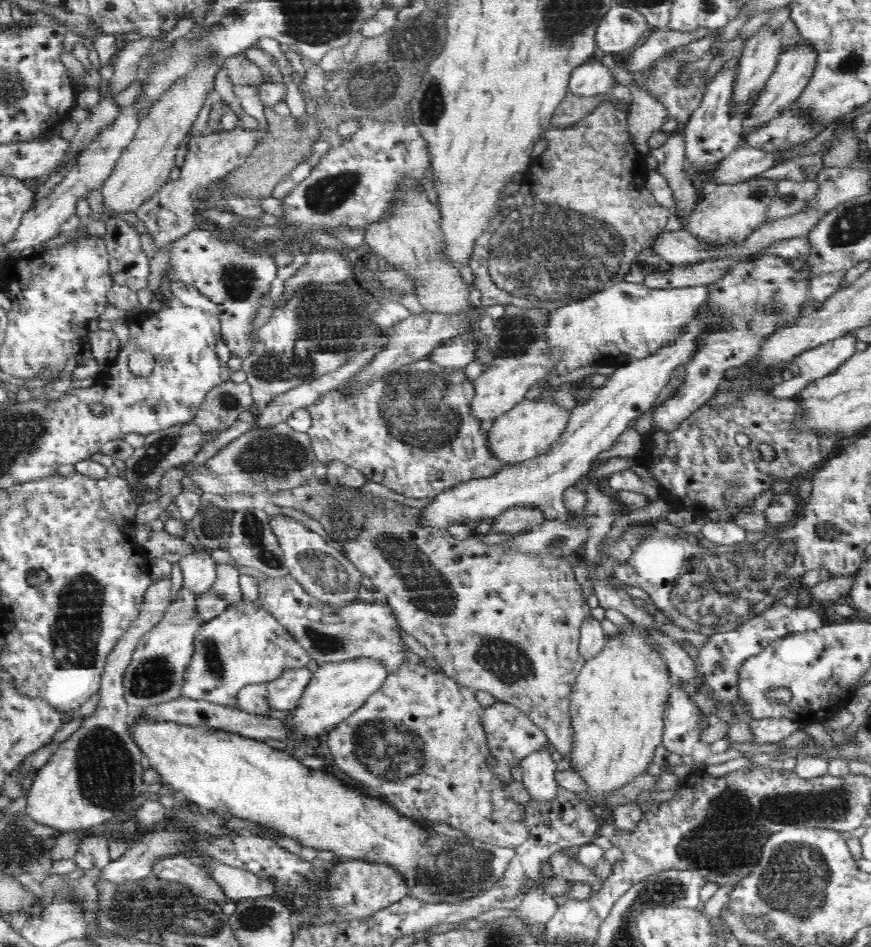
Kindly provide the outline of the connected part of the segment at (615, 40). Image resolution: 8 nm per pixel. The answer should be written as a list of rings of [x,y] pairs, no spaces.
[[[614,4],[596,30],[599,55],[618,54],[635,48],[642,36],[648,36],[651,30],[646,17],[638,10]]]

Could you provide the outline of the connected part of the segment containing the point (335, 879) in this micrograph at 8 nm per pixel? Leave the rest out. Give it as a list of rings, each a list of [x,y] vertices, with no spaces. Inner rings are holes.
[[[351,859],[335,862],[328,871],[328,892],[322,892],[322,900],[314,902],[302,910],[292,909],[292,928],[295,930],[304,923],[328,924],[344,918],[366,917],[378,909],[398,902],[409,894],[410,886],[404,873],[400,873],[392,863]]]

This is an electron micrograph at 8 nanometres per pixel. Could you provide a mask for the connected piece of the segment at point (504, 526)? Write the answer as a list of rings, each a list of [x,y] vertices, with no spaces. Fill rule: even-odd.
[[[514,505],[493,518],[492,532],[515,535],[546,524],[548,517],[534,505]]]

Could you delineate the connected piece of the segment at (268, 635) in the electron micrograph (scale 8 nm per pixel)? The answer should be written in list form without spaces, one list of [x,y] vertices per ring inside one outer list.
[[[242,599],[216,617],[204,624],[198,636],[194,658],[184,676],[184,698],[236,706],[236,696],[245,684],[270,682],[283,672],[308,666],[308,651],[263,608],[260,600]]]

